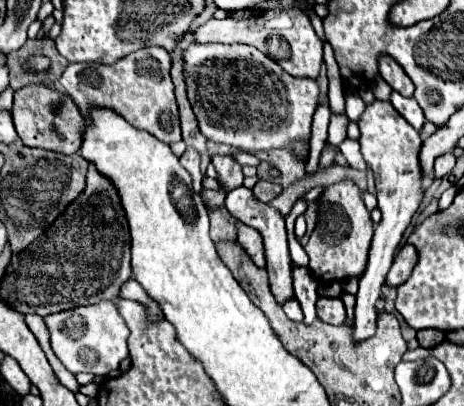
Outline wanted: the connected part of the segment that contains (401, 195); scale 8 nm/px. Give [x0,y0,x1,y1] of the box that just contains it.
[354,101,424,343]

